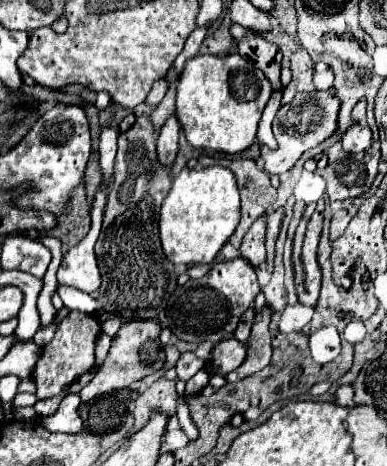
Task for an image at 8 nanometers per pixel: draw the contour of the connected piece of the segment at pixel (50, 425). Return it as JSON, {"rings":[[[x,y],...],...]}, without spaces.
{"rings":[[[68,394],[62,402],[56,414],[48,418],[38,418],[38,422],[48,428],[50,432],[68,432],[76,434],[82,430],[82,420],[78,416],[78,406],[80,406],[80,396],[78,394]]]}

